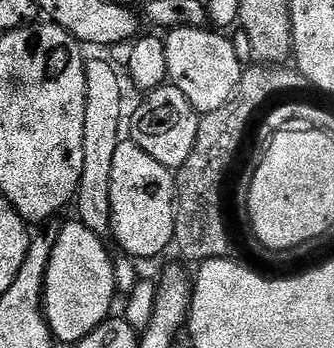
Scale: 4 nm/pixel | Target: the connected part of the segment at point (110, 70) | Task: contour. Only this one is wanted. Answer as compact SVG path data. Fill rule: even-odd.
M91 61L86 62L87 67L87 110L85 111L85 143L81 146L85 150L85 159L81 163L81 179L79 180L79 186L75 192L75 199L73 202L73 209L76 209L77 219L85 227L89 227L89 231L98 235L107 235L111 233L111 200L109 199L109 179L111 178L111 172L113 171L113 155L117 155L117 147L121 140L121 134L119 134L119 124L124 124L125 113L123 117L123 85L119 82L119 77L115 74L115 69L107 61Z

